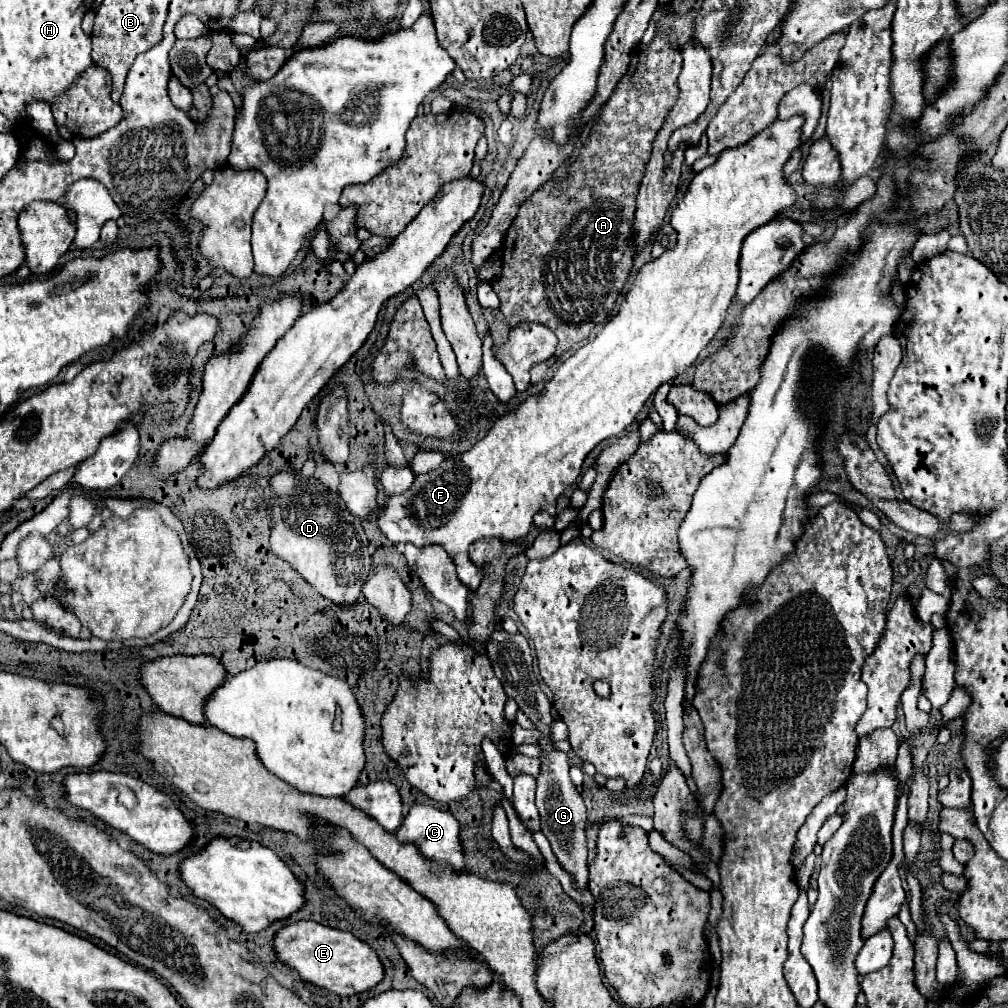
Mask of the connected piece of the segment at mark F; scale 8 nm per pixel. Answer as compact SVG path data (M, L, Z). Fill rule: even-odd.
M796 114L788 120L774 120L768 128L764 128L762 132L758 132L754 138L750 138L746 144L734 148L734 150L726 150L718 156L718 160L708 166L704 172L696 174L694 180L690 182L690 188L688 192L684 194L684 198L678 202L678 206L674 208L672 212L672 220L670 220L670 226L676 230L678 234L678 244L676 244L676 250L672 252L666 252L664 256L660 256L658 260L652 260L648 264L644 264L640 268L640 272L636 274L634 278L634 284L630 286L628 294L624 296L622 304L620 304L620 310L616 316L612 316L612 320L606 322L606 326L602 328L602 332L588 344L584 344L582 348L578 348L568 360L564 360L564 364L558 368L558 372L554 374L554 378L546 384L546 388L538 394L538 396L530 396L526 402L522 402L520 406L516 406L512 412L508 412L506 416L502 416L500 420L494 422L494 426L490 428L490 432L486 434L484 440L476 442L476 446L472 446L468 452L464 454L458 454L456 458L448 458L444 460L438 468L434 468L432 472L426 472L426 474L420 474L414 478L412 486L402 492L400 496L388 496L386 498L386 504L376 512L376 520L378 520L378 528L386 532L388 540L394 542L394 544L404 544L404 542L412 542L414 546L422 548L426 544L440 544L446 548L446 552L450 554L450 558L454 560L456 564L456 572L458 572L458 578L462 580L464 586L476 590L482 582L482 570L476 568L470 558L468 558L468 546L470 542L476 542L476 540L482 540L482 538L488 538L488 536L496 536L496 538L502 538L502 540L518 540L522 536L526 536L526 532L530 530L532 526L532 516L538 512L538 510L554 510L556 512L556 500L558 496L576 482L576 478L580 476L580 468L582 468L582 462L584 458L588 456L588 452L602 440L610 438L610 436L618 436L622 434L634 420L636 416L640 414L640 410L644 408L646 400L652 396L652 392L658 390L660 384L676 378L678 374L686 372L692 362L698 358L700 350L714 338L714 334L718 332L724 316L726 316L726 310L728 306L732 304L734 300L734 294L736 294L736 286L738 286L738 258L740 258L740 248L742 248L742 242L744 238L754 232L760 224L766 224L768 220L772 220L776 214L788 210L790 206L796 204L798 196L792 188L782 188L786 184L786 178L784 178L784 164L790 160L792 152L800 146L800 136L802 136L802 124L804 124L804 116Z

